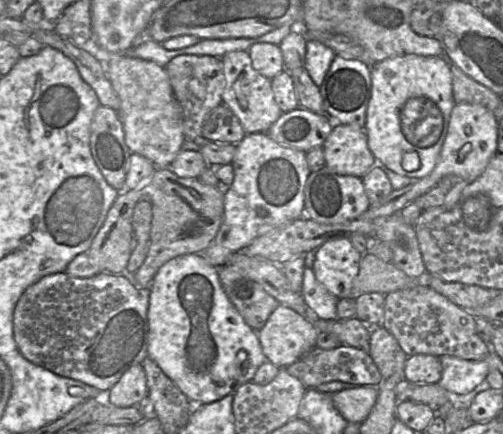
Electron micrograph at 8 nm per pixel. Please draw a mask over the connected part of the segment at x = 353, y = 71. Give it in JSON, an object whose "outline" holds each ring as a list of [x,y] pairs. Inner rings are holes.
{"outline":[[[336,55],[326,73],[320,92],[324,111],[334,123],[364,128],[366,111],[371,95],[371,65],[360,59],[345,59]]]}

